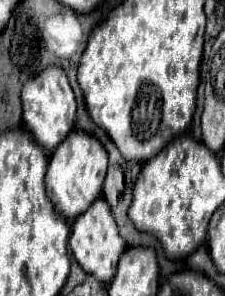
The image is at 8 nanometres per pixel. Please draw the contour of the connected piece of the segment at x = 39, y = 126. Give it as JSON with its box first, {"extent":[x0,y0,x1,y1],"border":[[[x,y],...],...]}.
{"extent":[21,65,75,155],"border":[[[53,65],[43,69],[37,77],[29,79],[23,85],[21,101],[23,101],[25,127],[31,129],[37,143],[41,147],[45,147],[45,153],[49,155],[71,133],[73,123],[75,123],[75,95],[73,95],[73,89],[69,87],[65,71],[61,67],[53,67]]]}

